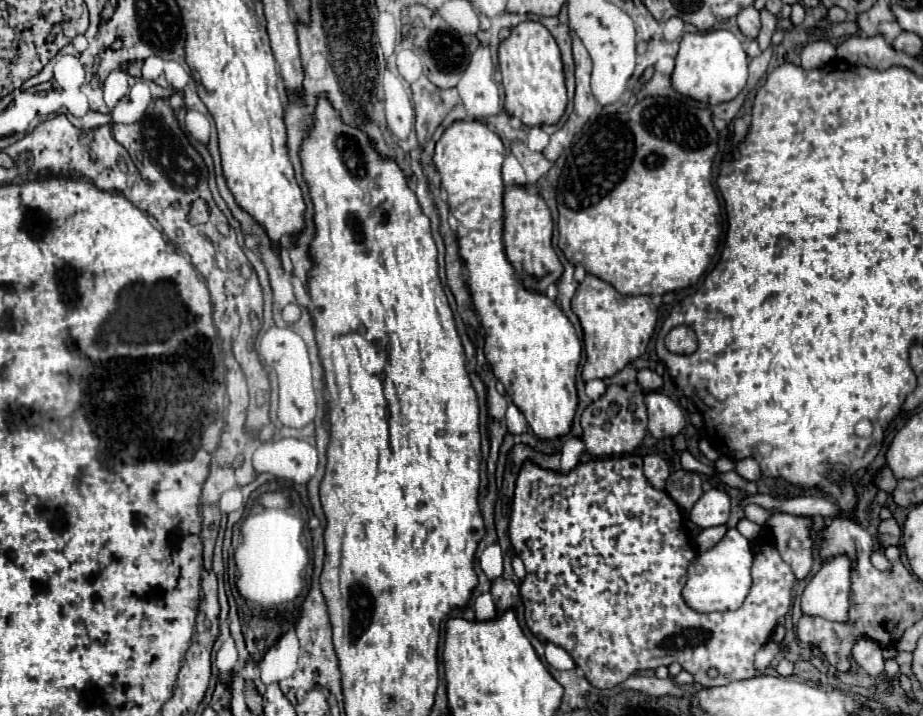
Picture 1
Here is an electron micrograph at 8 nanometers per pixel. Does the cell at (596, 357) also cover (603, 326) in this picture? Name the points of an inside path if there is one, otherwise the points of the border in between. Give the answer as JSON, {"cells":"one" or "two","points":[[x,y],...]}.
{"cells":"one","points":[[596,351]]}

